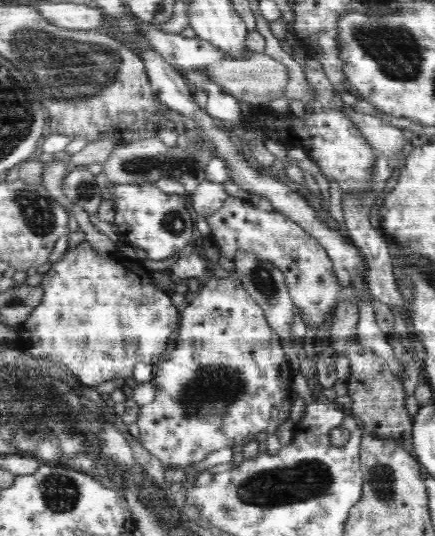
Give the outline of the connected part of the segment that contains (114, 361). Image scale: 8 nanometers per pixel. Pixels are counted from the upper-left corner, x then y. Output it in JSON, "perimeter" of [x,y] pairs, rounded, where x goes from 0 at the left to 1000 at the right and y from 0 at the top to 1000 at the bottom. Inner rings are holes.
{"perimeter":[[[186,451],[168,466],[152,466],[131,491],[99,513],[94,565],[44,604],[39,646],[71,664],[152,683],[161,696],[195,720],[223,720],[264,705],[301,703],[310,679],[331,675],[356,681],[389,642],[389,627],[407,616],[411,578],[400,571],[384,543],[363,541],[345,528],[347,519],[322,519],[292,506],[283,479],[232,476],[205,451]]]}

